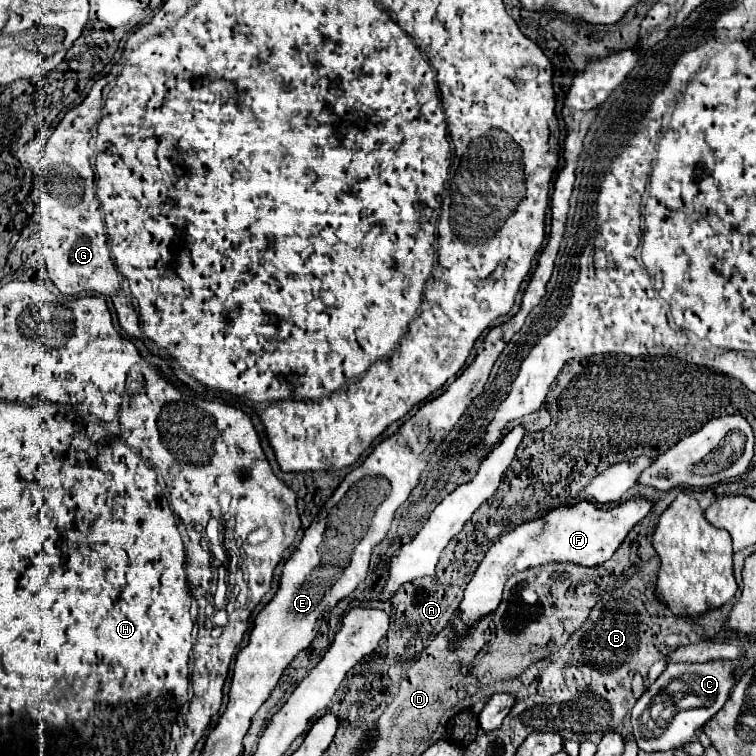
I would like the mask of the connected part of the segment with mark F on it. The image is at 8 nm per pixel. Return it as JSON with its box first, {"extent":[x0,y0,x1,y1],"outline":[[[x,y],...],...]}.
{"extent":[449,497,653,651],"outline":[[[639,497],[627,501],[619,507],[613,507],[613,509],[603,509],[595,503],[581,501],[575,505],[553,509],[547,515],[543,515],[541,519],[527,521],[527,523],[519,525],[517,529],[513,529],[511,533],[505,533],[487,551],[485,559],[473,573],[469,585],[465,587],[465,595],[459,605],[459,615],[451,623],[453,639],[449,643],[449,649],[453,651],[457,647],[455,643],[459,639],[467,637],[469,629],[481,617],[485,617],[497,609],[497,605],[501,603],[503,585],[513,573],[525,571],[531,567],[539,567],[539,565],[547,565],[547,563],[575,563],[575,565],[583,565],[583,567],[603,565],[605,561],[611,559],[611,555],[623,543],[627,533],[651,511],[651,507],[653,507],[651,501],[645,501]]]}

